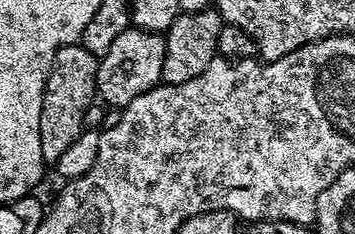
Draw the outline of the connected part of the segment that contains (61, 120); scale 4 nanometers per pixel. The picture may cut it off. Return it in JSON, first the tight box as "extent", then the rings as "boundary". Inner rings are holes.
{"extent":[40,44,99,164],"boundary":[[[83,44],[63,46],[56,52],[50,76],[46,80],[40,117],[40,139],[45,163],[55,164],[66,148],[85,131],[84,117],[87,116],[92,101],[95,103],[98,98],[96,77],[99,67],[99,61]]]}

